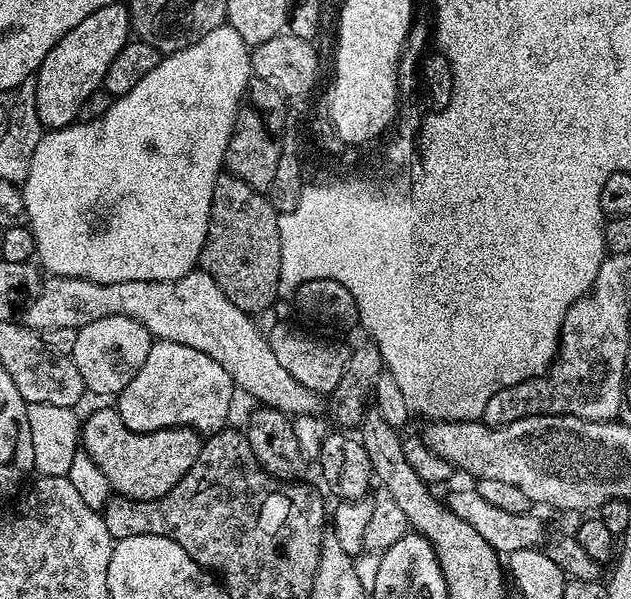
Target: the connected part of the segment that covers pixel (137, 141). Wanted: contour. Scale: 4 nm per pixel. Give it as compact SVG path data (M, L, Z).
M227 23L218 26L214 31L210 31L210 35L202 35L202 39L198 39L198 43L194 43L190 47L180 49L176 53L170 53L161 56L158 67L154 67L154 71L150 71L150 75L146 75L136 84L126 95L115 98L112 106L98 119L93 121L77 120L71 125L67 125L65 129L54 129L45 132L41 136L38 147L34 147L34 155L30 159L30 171L28 178L22 183L22 192L24 195L24 211L26 214L26 224L32 230L34 239L36 240L36 257L38 261L44 264L44 273L54 277L77 277L78 279L86 279L94 283L130 283L131 281L173 281L174 279L182 279L182 275L193 272L197 268L200 260L200 252L202 251L202 243L206 243L206 235L208 234L208 220L210 219L210 203L214 195L214 183L217 175L225 168L224 153L228 149L228 144L232 138L232 128L236 122L236 116L240 110L242 102L245 100L246 94L250 89L250 82L253 80L252 72L252 55L249 45L242 39L242 35L238 35L238 31L234 31Z

